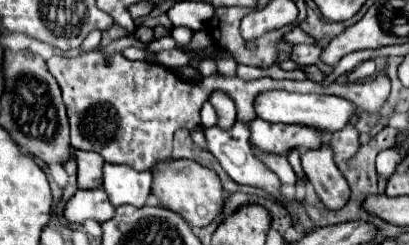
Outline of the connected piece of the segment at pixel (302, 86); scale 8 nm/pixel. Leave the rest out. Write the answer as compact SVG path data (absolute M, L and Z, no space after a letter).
M102 51L78 55L74 59L54 55L46 61L48 71L56 77L62 99L70 119L70 145L82 151L94 151L108 163L130 165L136 171L148 171L156 161L172 157L172 135L176 129L194 129L200 125L200 107L208 95L216 89L228 91L238 109L238 119L250 123L256 115L250 113L250 105L262 91L290 91L290 93L330 93L352 99L366 113L378 113L390 95L390 79L382 73L372 83L332 83L322 87L316 81L276 81L262 77L256 81L242 81L238 77L224 77L214 73L202 79L198 85L190 85L162 65L150 65L146 61L130 61L124 55L112 55L112 63L106 65Z

